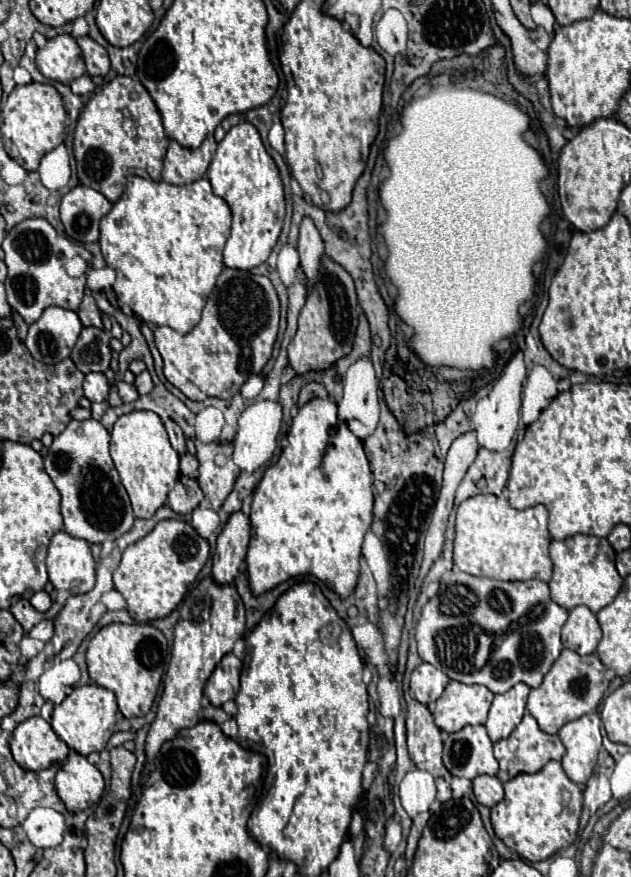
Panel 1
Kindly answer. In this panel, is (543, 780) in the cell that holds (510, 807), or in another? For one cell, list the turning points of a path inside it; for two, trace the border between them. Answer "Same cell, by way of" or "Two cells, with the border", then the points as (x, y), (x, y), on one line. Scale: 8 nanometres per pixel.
Same cell, by way of (536, 784)

